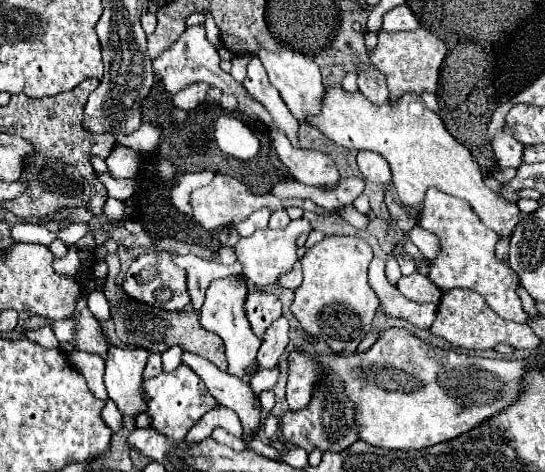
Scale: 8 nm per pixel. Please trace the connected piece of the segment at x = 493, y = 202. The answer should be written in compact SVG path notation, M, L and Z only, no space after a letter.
M333 88L325 94L323 110L313 116L309 124L343 148L373 150L381 154L391 166L395 190L407 208L419 210L427 188L437 188L471 202L479 218L501 238L509 236L519 222L517 204L503 202L503 198L483 184L479 164L471 158L469 150L447 132L443 120L423 104L421 96L405 94L395 106L389 102L375 106L361 92L349 94L343 88Z

